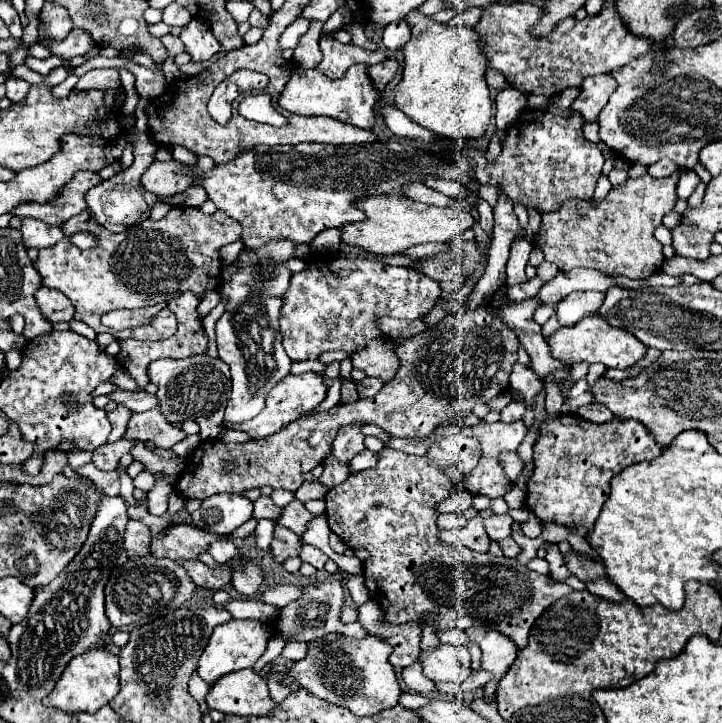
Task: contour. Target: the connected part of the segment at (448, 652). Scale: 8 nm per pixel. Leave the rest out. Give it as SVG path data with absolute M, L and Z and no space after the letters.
M442 644L422 656L422 666L432 682L466 682L470 676L470 652L460 646Z

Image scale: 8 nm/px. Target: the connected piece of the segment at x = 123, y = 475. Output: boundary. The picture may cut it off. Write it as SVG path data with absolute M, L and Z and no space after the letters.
M118 468L116 470L118 472L118 476L120 476L120 494L128 500L128 502L132 502L132 490L134 490L134 484L132 484L132 478L128 476L128 472L126 470L122 470L122 468Z

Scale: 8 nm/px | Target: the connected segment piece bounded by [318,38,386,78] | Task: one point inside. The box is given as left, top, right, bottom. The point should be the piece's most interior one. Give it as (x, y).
(336, 58)

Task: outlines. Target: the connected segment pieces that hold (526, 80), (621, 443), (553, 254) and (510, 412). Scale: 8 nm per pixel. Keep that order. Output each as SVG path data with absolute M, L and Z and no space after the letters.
M498 2L486 6L476 24L476 30L484 36L484 44L488 46L490 68L500 70L508 84L524 94L552 98L570 86L580 86L586 76L612 74L650 48L650 42L626 32L614 10L604 8L596 16L586 16L584 20L568 16L560 20L548 36L538 38L530 34L530 28L536 26L542 16L542 6L530 2Z
M546 414L546 418L544 418L542 424L540 424L538 440L536 440L536 444L534 444L534 470L532 470L532 476L530 476L530 480L528 480L526 506L528 506L528 510L534 512L534 516L536 516L540 522L556 522L556 524L562 524L562 526L584 526L584 528L590 532L590 530L594 528L594 522L596 522L596 518L598 518L598 514L600 514L600 510L602 510L602 506L604 506L608 494L610 494L610 480L612 480L612 476L620 474L624 468L628 468L628 466L632 466L632 464L638 464L638 462L642 462L642 460L654 460L654 458L658 458L658 456L662 454L662 450L664 450L664 446L660 446L660 444L656 442L654 434L652 434L642 422L638 422L638 420L620 420L620 418L614 416L610 422L594 424L594 422L584 420L584 418L578 416L578 414Z
M674 172L666 178L652 178L650 174L632 180L628 178L624 186L612 188L608 196L594 206L592 202L568 202L556 212L542 214L542 230L538 236L538 246L544 250L544 258L548 262L554 262L560 270L572 270L576 266L586 266L600 270L602 274L624 274L628 278L644 278L654 272L662 270L664 254L662 244L654 238L654 230L662 226L662 218L674 210L674 204L678 200L676 184L678 184L680 172Z
M510 402L504 410L502 410L502 422L516 422L522 420L526 414L526 406L518 404L518 402Z

